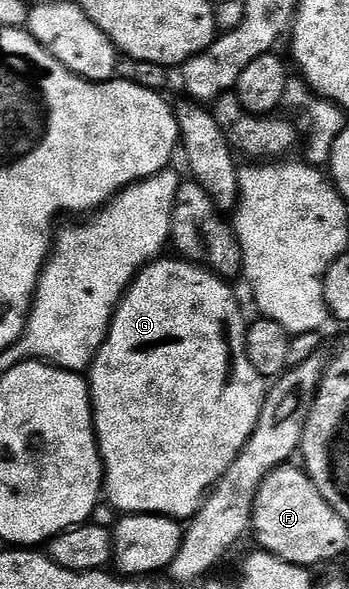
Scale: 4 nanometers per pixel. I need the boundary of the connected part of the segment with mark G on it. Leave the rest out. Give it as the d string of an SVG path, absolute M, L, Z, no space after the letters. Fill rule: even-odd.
M157 258L145 268L141 268L116 308L108 336L104 339L100 353L92 361L90 369L92 415L96 443L100 445L100 458L104 465L102 488L106 493L106 500L117 508L117 513L141 512L155 516L170 516L173 520L187 522L204 505L208 493L215 488L217 482L222 479L226 470L246 446L264 405L266 380L258 374L258 370L254 370L254 366L250 366L250 358L246 354L246 319L244 320L244 312L240 309L231 286L228 285L231 283L225 277L215 276L207 268L201 268L199 264L191 263L183 258L164 259Z

